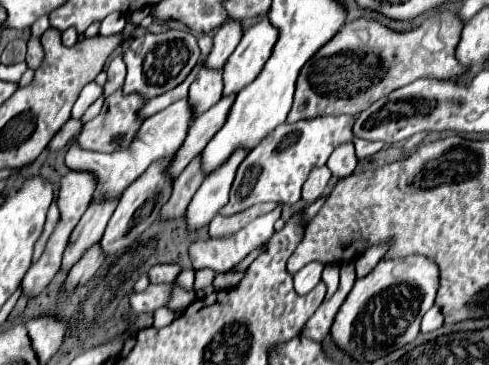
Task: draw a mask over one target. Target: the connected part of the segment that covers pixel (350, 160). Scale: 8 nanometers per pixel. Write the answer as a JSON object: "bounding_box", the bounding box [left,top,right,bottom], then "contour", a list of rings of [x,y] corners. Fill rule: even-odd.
{"bounding_box":[327,144,357,178],"contour":[[[339,144],[339,148],[333,150],[333,154],[329,156],[329,162],[327,162],[333,176],[337,176],[337,178],[349,176],[355,170],[355,164],[357,164],[357,156],[355,156],[353,144]]]}

